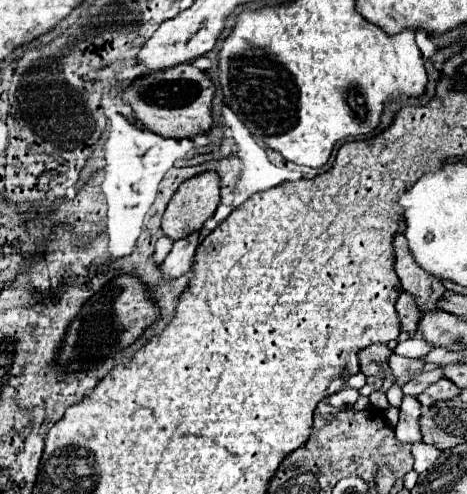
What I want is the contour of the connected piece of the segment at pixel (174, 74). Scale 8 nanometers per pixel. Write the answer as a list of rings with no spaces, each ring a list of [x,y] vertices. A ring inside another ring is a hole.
[[[180,63],[170,69],[142,75],[134,79],[126,87],[126,91],[122,91],[122,101],[132,107],[138,125],[146,127],[156,135],[172,139],[184,139],[194,133],[204,133],[210,129],[212,97],[214,97],[214,85],[210,77],[206,77],[204,71],[194,69],[188,63]]]

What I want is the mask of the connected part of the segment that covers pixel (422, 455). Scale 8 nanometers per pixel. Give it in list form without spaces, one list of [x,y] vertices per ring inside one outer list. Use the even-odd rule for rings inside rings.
[[[414,443],[412,445],[413,451],[413,469],[417,473],[423,473],[426,469],[430,469],[432,463],[436,461],[436,457],[440,455],[440,451],[430,444]]]

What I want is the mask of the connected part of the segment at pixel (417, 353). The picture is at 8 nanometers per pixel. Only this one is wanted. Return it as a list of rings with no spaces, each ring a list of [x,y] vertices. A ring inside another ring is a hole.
[[[410,337],[408,341],[402,341],[396,345],[394,353],[402,355],[402,357],[410,357],[410,359],[418,359],[422,355],[426,355],[432,349],[432,345],[428,345],[422,337]]]

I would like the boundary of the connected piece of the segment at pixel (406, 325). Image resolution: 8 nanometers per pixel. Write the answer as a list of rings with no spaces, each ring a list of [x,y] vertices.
[[[400,287],[400,293],[398,293],[396,311],[400,315],[400,327],[408,333],[416,333],[416,321],[420,319],[420,311],[418,311],[416,299],[408,291],[404,291],[402,287]]]

